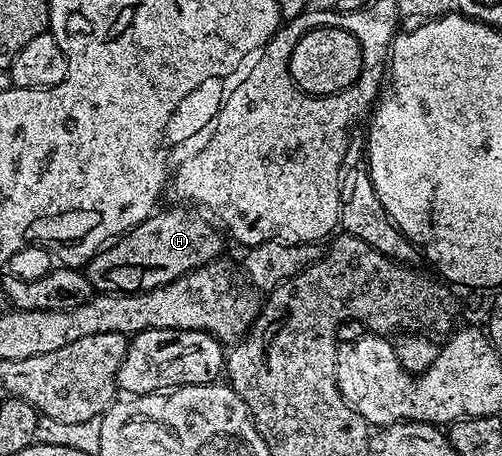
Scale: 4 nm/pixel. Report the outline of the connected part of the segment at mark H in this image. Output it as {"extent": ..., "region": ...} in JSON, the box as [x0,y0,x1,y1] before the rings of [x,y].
{"extent":[85,207,224,294],"region":[[[191,207],[179,208],[183,209],[160,208],[140,225],[98,250],[85,265],[92,290],[100,294],[144,293],[173,283],[181,275],[216,260],[223,249],[224,234],[202,212]]]}

